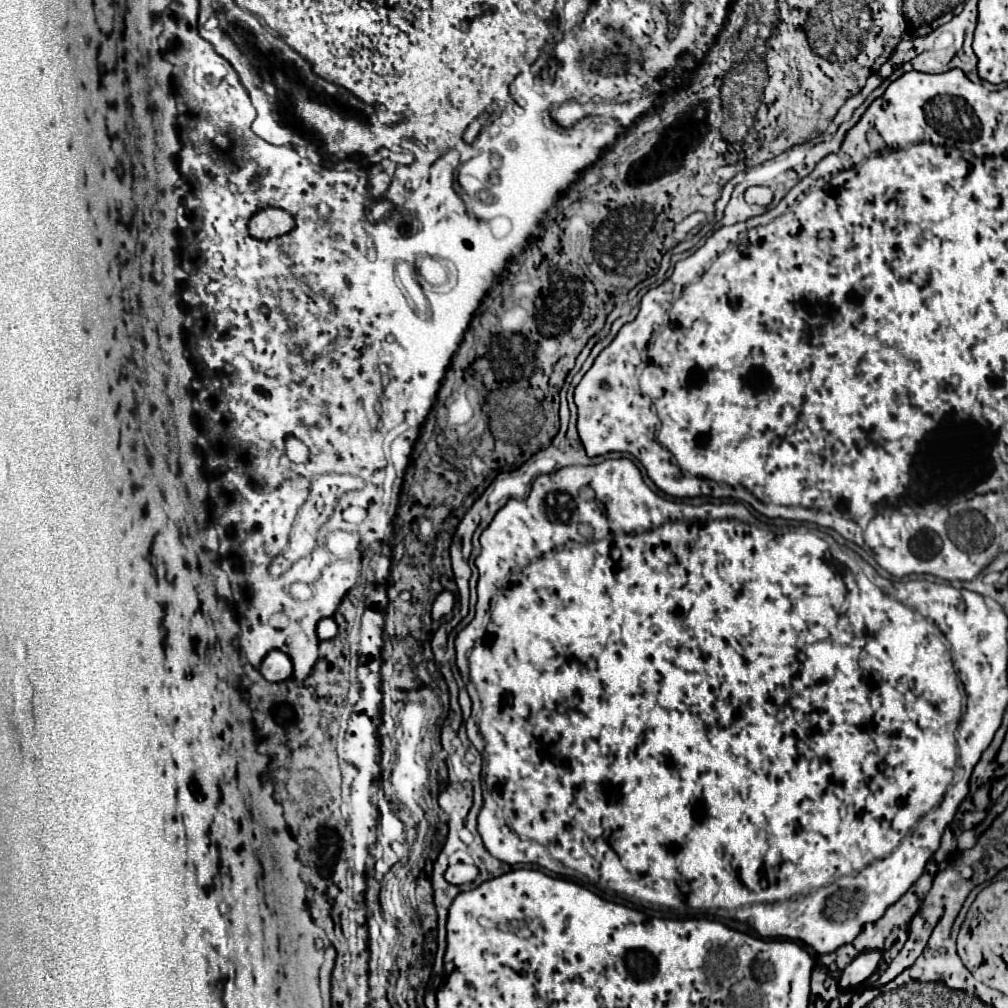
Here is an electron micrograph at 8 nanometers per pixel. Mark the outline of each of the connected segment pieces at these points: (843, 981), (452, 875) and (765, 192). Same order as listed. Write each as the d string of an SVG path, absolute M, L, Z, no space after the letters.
M867 949L867 953L859 953L859 957L855 957L855 961L851 961L851 965L847 965L847 969L843 969L839 985L841 989L849 989L855 987L859 983L863 983L881 963L883 955L879 953L879 949Z
M456 851L449 857L449 865L447 871L445 871L445 879L449 883L453 883L453 885L471 883L479 875L479 869L473 863L468 863L472 865L467 865L467 863L460 861L459 852Z
M751 187L745 193L747 203L755 203L755 205L763 205L763 207L767 207L771 203L771 199L773 199L773 193L767 187Z

